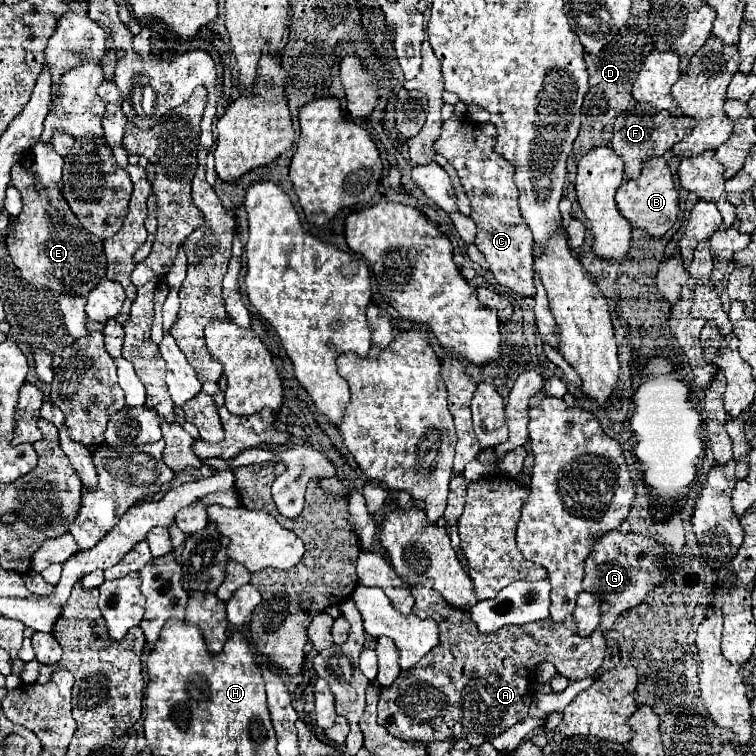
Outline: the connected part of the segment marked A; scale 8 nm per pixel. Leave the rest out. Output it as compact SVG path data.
M422 582L412 586L412 596L416 600L414 604L416 616L434 618L438 622L440 646L432 648L432 652L426 654L422 660L418 660L418 664L414 664L414 668L410 668L408 672L400 672L392 688L380 690L378 724L382 724L396 738L420 740L424 744L462 738L470 746L490 742L494 736L500 736L506 728L522 722L522 718L528 716L528 706L532 698L530 682L538 662L544 660L552 662L556 670L570 680L594 676L602 664L606 650L604 634L600 632L600 628L596 628L588 638L580 638L576 634L576 622L572 616L562 624L554 624L552 620L542 620L528 626L506 626L492 634L480 634L476 624L470 620L470 614L466 610L448 606L442 594L432 590L432 582Z

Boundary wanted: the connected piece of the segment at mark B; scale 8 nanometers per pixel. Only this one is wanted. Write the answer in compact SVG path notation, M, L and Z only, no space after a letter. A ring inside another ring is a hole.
M650 158L642 166L642 172L636 180L624 182L616 192L616 204L622 216L630 222L634 228L646 230L652 238L660 238L666 234L666 230L672 228L672 224L678 218L678 188L672 182L672 174L668 170L666 158Z

